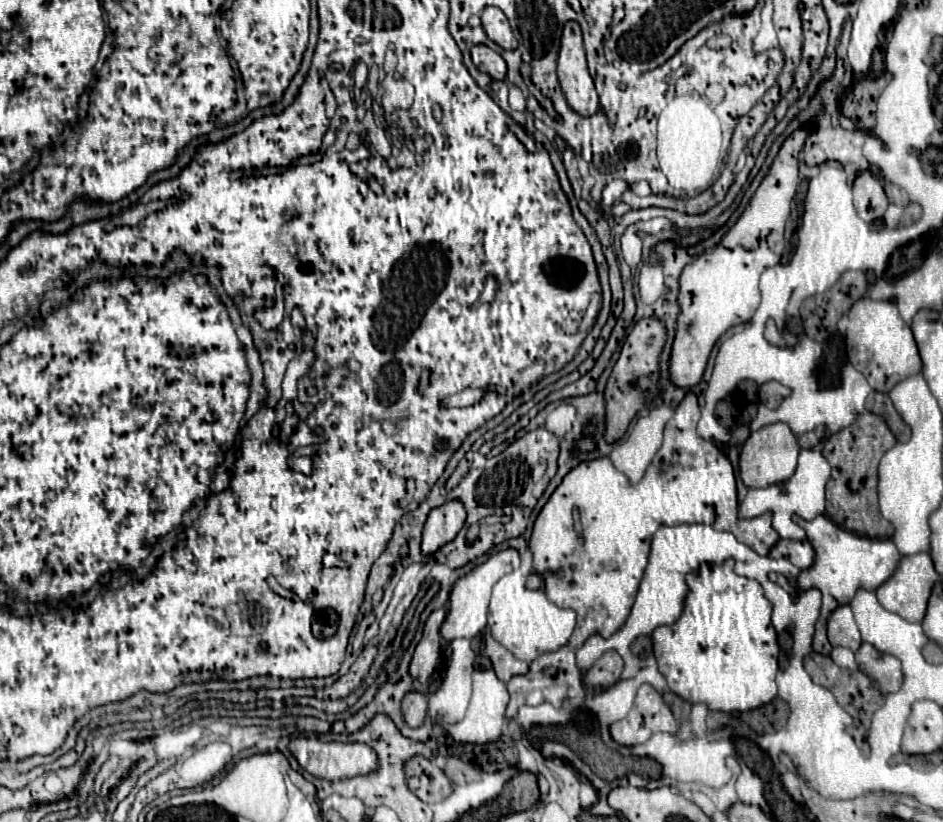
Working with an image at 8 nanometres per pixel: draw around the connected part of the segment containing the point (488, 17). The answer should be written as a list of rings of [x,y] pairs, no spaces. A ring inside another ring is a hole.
[[[487,6],[481,14],[481,26],[485,30],[485,34],[495,42],[499,44],[501,48],[505,50],[513,50],[517,48],[517,40],[511,32],[511,26],[509,26],[509,20],[507,16],[495,8],[495,6]]]

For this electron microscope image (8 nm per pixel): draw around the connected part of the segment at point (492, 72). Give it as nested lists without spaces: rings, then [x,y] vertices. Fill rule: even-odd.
[[[473,46],[471,48],[471,58],[473,58],[473,64],[489,74],[493,80],[503,80],[505,78],[505,72],[507,72],[507,66],[505,66],[505,60],[493,52],[491,48],[487,46]]]

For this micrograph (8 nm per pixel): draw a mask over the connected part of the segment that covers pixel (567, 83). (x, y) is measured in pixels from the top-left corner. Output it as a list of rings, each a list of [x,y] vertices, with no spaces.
[[[567,22],[563,28],[557,74],[569,106],[581,116],[593,116],[599,110],[599,98],[587,70],[581,28],[577,22]]]

